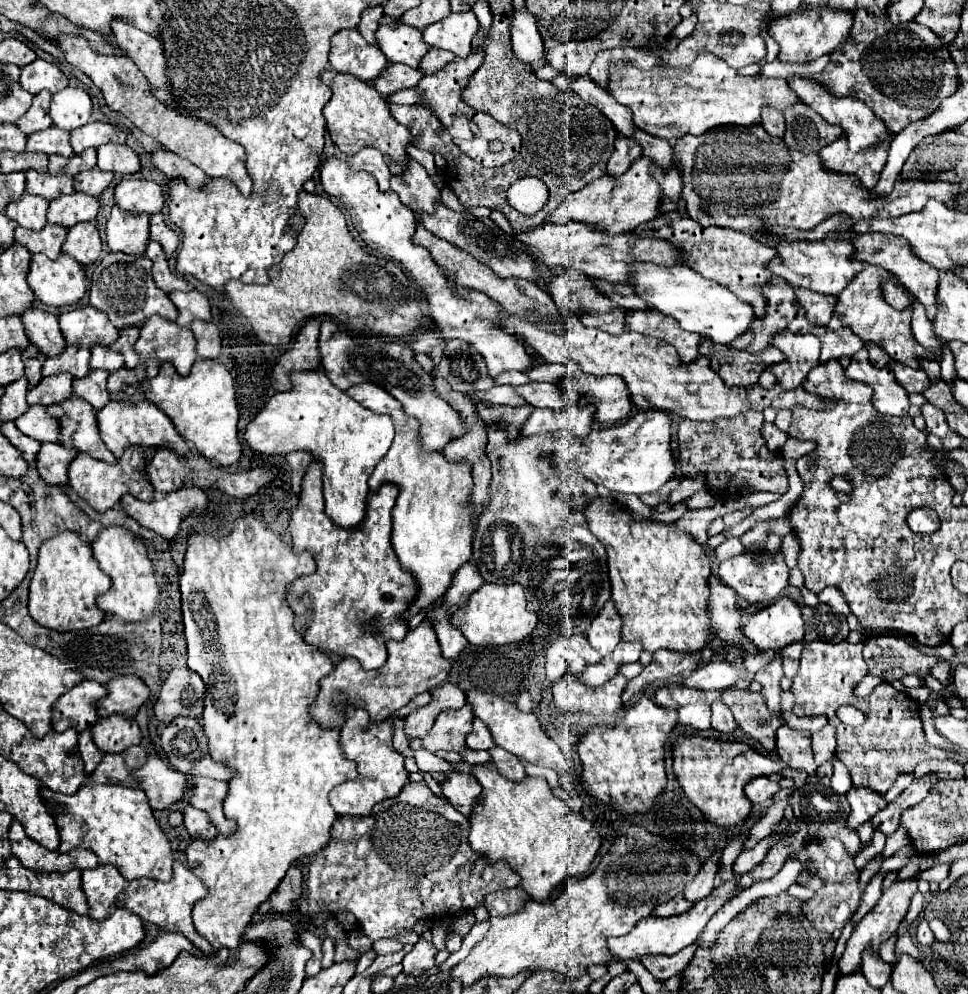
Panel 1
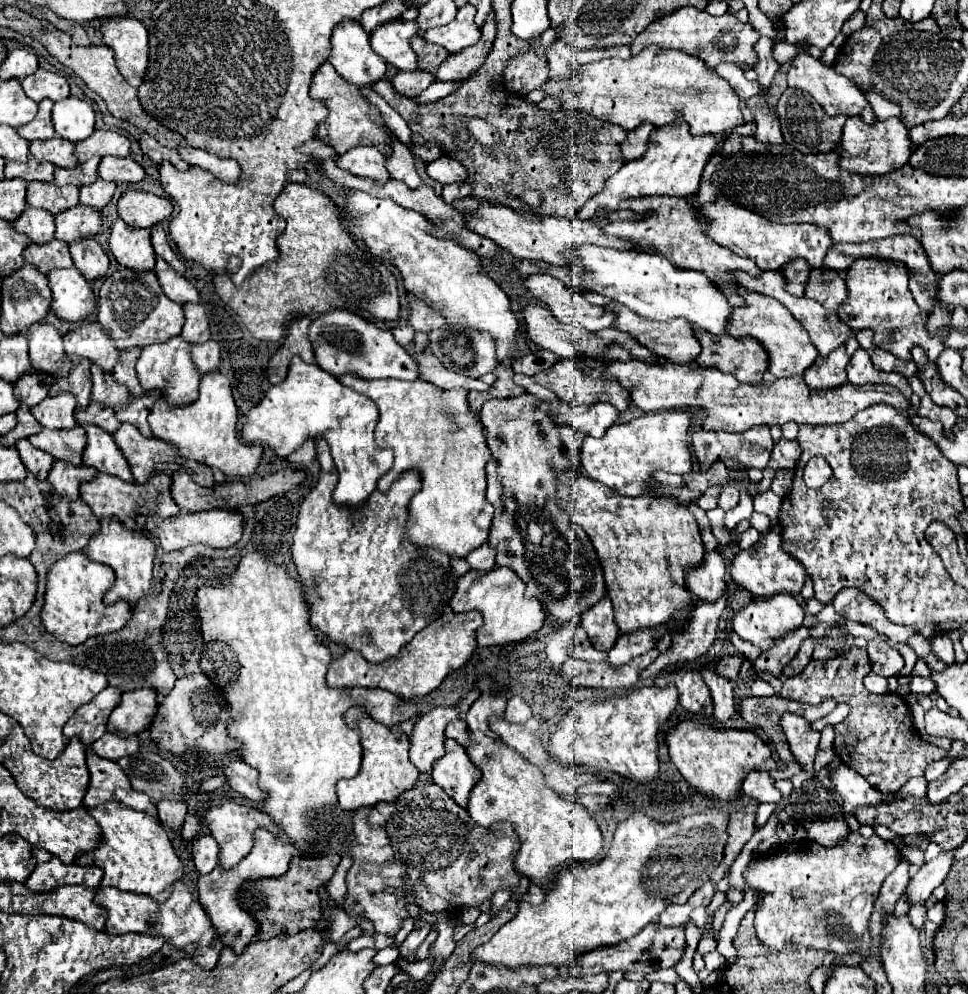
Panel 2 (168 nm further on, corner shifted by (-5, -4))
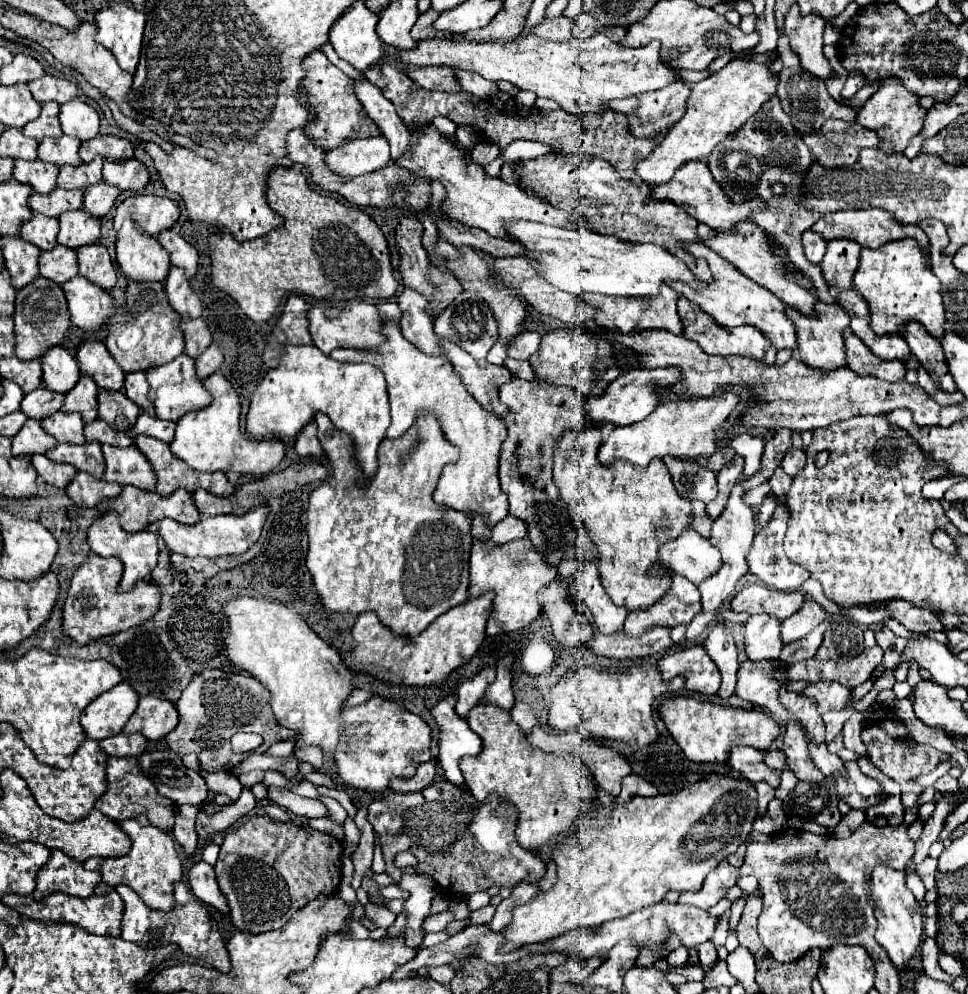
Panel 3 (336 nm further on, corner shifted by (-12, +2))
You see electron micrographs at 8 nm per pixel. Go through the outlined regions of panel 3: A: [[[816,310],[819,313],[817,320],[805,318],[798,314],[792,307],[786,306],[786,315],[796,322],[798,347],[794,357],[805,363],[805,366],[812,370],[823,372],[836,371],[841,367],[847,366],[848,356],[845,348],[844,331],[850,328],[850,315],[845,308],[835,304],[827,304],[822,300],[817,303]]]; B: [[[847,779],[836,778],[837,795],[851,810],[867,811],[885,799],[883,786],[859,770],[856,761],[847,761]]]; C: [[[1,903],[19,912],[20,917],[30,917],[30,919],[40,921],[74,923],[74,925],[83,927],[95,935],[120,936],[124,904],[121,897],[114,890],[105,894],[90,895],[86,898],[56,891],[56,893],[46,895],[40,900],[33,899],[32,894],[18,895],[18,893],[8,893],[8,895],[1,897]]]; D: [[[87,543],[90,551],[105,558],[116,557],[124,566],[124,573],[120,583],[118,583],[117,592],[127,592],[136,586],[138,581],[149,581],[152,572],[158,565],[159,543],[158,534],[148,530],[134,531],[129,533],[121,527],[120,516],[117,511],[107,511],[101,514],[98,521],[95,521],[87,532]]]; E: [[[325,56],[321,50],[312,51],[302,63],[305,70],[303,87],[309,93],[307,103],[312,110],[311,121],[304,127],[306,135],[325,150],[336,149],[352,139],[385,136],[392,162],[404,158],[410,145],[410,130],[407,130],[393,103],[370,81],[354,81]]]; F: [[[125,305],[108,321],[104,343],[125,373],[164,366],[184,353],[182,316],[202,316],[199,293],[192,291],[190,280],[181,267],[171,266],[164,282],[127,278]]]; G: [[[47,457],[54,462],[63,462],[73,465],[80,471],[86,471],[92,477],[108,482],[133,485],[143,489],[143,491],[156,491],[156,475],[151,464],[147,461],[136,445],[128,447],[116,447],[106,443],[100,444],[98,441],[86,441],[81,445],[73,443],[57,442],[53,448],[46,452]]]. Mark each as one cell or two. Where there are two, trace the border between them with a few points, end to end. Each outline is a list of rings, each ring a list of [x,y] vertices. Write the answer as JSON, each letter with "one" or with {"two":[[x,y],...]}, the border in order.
{"A":"one","B":"one","C":"one","D":"one","E":{"two":[[355,81],[353,84],[356,98],[362,104],[364,111],[377,125],[382,135]]},"F":{"two":[[164,282],[163,286],[167,300],[181,316]]},"G":{"two":[[101,444],[100,449],[104,461],[103,477]]}}

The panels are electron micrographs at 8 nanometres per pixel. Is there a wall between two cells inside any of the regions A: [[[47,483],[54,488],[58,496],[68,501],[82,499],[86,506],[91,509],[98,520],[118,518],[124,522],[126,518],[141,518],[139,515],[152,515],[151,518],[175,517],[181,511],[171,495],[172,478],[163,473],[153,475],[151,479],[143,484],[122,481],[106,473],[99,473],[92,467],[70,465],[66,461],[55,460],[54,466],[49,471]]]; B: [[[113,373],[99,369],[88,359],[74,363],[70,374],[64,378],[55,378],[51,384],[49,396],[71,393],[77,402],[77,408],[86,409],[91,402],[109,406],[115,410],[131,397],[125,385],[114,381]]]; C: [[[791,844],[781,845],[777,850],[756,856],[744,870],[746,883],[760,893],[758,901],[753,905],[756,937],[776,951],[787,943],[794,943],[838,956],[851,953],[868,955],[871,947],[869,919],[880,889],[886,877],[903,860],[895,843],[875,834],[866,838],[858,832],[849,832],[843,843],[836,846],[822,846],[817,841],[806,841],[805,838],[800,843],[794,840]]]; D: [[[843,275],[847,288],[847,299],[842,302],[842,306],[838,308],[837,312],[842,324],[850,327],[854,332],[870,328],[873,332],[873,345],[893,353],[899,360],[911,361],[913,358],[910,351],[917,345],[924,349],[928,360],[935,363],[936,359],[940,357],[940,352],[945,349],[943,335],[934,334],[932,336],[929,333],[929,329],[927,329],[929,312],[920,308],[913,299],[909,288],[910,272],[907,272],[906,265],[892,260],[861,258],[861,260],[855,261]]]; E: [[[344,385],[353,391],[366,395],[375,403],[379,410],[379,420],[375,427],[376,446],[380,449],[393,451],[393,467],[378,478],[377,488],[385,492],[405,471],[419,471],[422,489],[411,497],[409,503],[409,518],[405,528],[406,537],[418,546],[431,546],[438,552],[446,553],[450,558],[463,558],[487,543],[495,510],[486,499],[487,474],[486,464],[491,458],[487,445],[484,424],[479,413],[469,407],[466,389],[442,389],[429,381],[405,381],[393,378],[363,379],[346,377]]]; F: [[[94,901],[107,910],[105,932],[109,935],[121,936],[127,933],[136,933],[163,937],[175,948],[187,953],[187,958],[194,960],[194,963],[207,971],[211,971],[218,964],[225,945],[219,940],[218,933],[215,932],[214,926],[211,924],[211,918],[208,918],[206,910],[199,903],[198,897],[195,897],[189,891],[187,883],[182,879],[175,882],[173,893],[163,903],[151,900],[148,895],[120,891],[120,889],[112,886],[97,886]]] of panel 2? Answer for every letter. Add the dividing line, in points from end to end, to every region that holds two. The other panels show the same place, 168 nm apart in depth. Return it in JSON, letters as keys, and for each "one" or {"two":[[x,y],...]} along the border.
{"A":{"two":[[99,474],[79,488],[79,498]]},"B":{"two":[[91,364],[91,383],[91,401]]},"C":"one","D":"one","E":"one","F":"one"}

